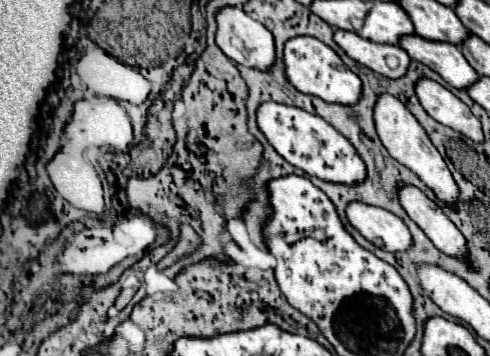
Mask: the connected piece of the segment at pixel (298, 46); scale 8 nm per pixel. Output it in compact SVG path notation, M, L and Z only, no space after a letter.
M296 36L286 42L284 72L286 72L286 80L302 94L312 94L326 102L336 102L346 106L356 104L360 98L360 90L362 90L360 78L340 60L340 56L330 46L326 46L324 42L312 36Z

